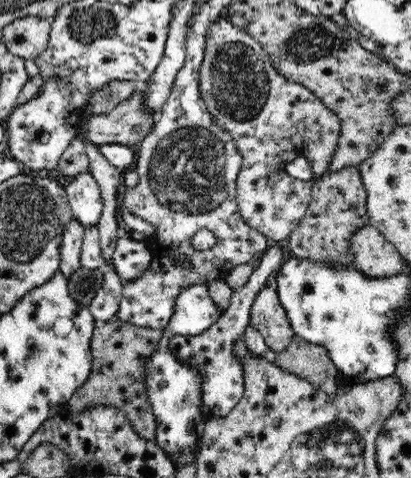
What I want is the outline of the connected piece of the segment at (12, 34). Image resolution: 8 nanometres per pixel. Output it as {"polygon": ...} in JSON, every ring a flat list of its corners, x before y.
{"polygon":[[24,16,2,28,4,43,15,55,32,58,48,44,51,22,38,16]]}

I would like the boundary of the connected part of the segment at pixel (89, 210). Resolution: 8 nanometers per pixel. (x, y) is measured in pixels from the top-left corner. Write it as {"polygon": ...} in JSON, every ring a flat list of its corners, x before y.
{"polygon":[[89,172,78,174,66,192,73,220,85,229,97,226,104,208,104,197,95,178]]}

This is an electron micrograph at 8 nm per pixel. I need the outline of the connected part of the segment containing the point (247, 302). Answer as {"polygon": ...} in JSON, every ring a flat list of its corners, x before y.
{"polygon":[[270,246,265,250,260,264,254,268,246,285,239,291,233,291,230,304,221,313,221,317,198,336,174,336,170,340,170,349,182,363,196,365,202,373,202,405,209,411,209,416,223,417,238,404,244,394,244,365,242,359,234,353,234,346,243,338,244,330,249,325,251,306,256,293,267,286,270,274,282,264,284,252,280,246]]}

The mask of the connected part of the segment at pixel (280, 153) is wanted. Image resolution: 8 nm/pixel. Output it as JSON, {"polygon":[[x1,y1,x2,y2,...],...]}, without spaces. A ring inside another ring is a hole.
{"polygon":[[222,17,218,22,212,24,210,31,207,33,207,40,205,45,205,55,202,62,202,67,199,72,199,88,200,94,206,103,208,112,213,116,213,119,218,123,225,131,228,131,230,135,233,136,233,140,239,149,240,155,244,159,242,168,238,174,237,184,237,205,239,206,239,213,241,214,242,220,254,230,257,230,260,234,263,234,267,239,275,240,280,242,280,240,286,240,291,235,291,232,298,226,300,220,306,214,309,201,312,200,312,184,316,184,317,178,324,175,327,172,327,162,329,158,334,154,336,146,338,146,338,135,339,135,339,120,337,116,330,112,324,103,316,96,313,92,308,89,304,89,302,85,292,83,292,81,282,77,279,73,276,73,274,69,274,64,271,63,270,57,266,55,262,46,254,41,252,37,246,35,242,31,238,31,238,28,234,27,228,19],[298,156,304,156,306,159,312,161,312,170,316,174,317,178,312,180,302,180,294,179,284,170,285,165,289,163,291,158,296,158]]}

